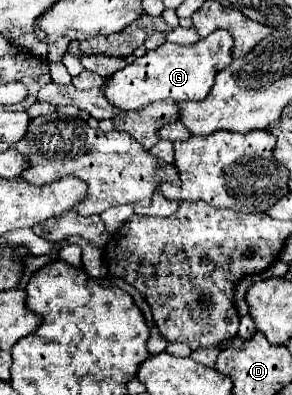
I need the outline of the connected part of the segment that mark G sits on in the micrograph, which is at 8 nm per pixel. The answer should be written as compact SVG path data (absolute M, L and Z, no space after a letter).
M215 30L207 38L201 38L197 44L179 46L163 44L155 50L149 50L145 56L135 58L123 70L117 70L113 78L105 82L105 98L121 110L137 110L159 100L203 100L213 86L215 74L231 64L233 38L227 30Z

